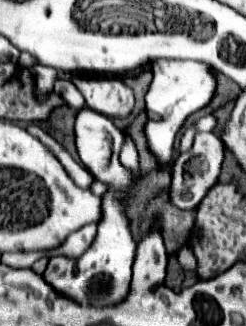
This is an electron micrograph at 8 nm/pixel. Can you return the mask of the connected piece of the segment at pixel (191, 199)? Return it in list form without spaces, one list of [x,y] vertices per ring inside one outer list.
[[[198,133],[194,137],[194,147],[192,151],[184,153],[176,161],[176,171],[172,175],[172,185],[170,185],[170,203],[176,207],[196,207],[200,199],[206,195],[208,187],[212,187],[220,175],[224,159],[224,143],[214,135],[214,133]]]

